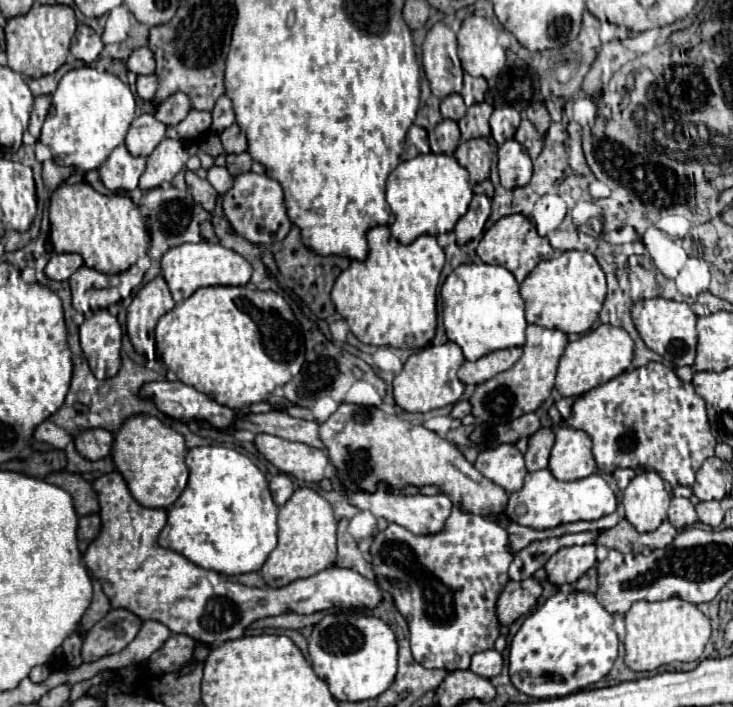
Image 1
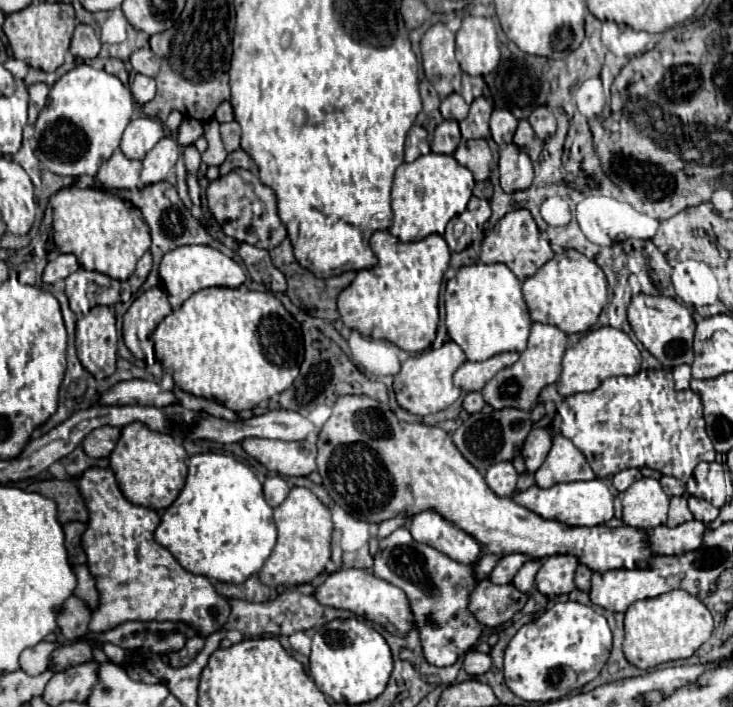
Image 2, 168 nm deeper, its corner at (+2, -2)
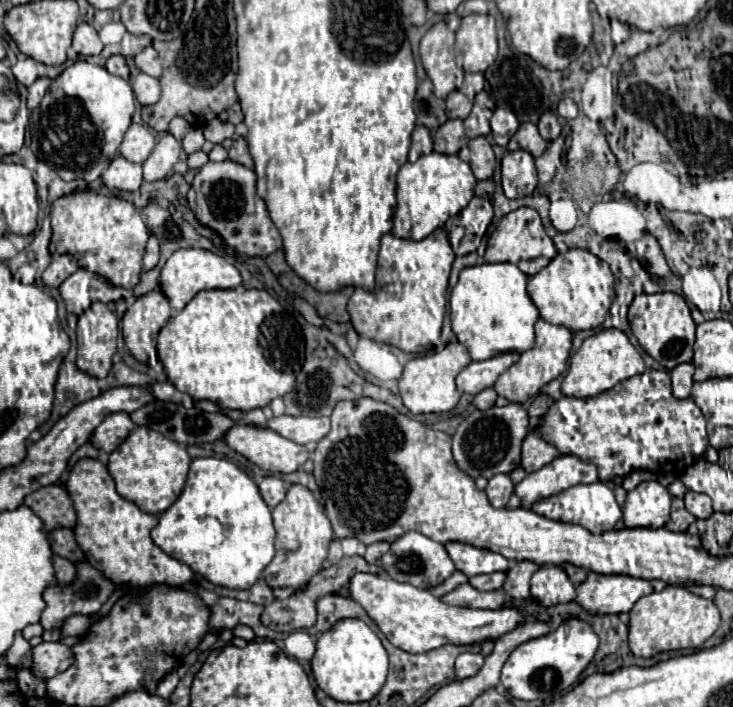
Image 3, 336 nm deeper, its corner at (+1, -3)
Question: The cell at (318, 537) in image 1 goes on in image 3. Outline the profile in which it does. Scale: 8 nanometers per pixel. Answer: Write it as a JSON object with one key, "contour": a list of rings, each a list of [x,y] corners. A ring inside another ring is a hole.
{"contour":[[[292,484],[286,492],[286,498],[272,510],[274,528],[276,528],[276,556],[264,570],[264,580],[270,588],[294,588],[300,590],[308,580],[320,572],[328,546],[334,538],[330,520],[326,518],[320,502],[312,496],[306,486]]]}

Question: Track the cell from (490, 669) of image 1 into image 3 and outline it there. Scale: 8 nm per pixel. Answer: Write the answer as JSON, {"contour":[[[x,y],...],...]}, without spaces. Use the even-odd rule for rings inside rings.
{"contour":[[[464,652],[456,658],[454,662],[454,672],[458,678],[470,678],[474,676],[484,664],[484,656],[482,654],[472,654],[472,652]]]}

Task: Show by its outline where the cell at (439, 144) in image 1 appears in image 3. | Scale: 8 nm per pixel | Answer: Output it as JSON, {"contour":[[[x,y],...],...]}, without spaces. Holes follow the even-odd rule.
{"contour":[[[448,120],[433,135],[433,150],[440,154],[458,154],[466,142],[462,120]]]}

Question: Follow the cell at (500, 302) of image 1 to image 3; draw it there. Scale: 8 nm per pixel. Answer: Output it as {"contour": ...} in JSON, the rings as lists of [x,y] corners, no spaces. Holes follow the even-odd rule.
{"contour":[[[510,262],[470,266],[460,272],[460,280],[450,292],[450,318],[458,342],[468,348],[472,360],[488,360],[498,354],[514,352],[514,350],[526,352],[534,346],[534,324],[538,320],[538,308],[526,292],[526,280],[528,276],[520,272],[518,266],[512,266]]]}

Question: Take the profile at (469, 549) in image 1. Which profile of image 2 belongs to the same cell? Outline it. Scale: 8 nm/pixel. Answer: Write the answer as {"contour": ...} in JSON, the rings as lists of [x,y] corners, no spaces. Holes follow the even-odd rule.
{"contour":[[[397,529],[379,541],[373,573],[407,593],[407,601],[411,605],[411,613],[415,615],[421,637],[423,655],[427,663],[435,667],[453,665],[461,655],[481,643],[483,625],[479,625],[475,615],[469,611],[471,589],[475,589],[479,583],[475,577],[477,563],[479,561],[463,565],[453,561],[437,549],[417,543],[407,529]]]}

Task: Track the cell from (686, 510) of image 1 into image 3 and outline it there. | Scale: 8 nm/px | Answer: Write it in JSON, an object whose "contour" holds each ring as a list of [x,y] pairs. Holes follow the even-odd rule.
{"contour":[[[672,498],[672,518],[666,528],[672,532],[686,532],[692,522],[696,522],[696,518],[684,508],[682,498]]]}

